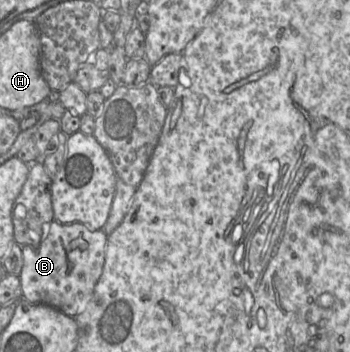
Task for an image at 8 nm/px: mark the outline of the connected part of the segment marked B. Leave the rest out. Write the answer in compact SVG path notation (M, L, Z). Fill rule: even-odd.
M55 219L47 226L45 236L37 246L21 246L23 252L23 267L19 275L22 287L22 299L31 303L43 303L55 307L70 316L76 316L80 313L93 296L95 286L103 273L105 264L106 248L108 235L102 230L92 230L83 223L62 224Z

